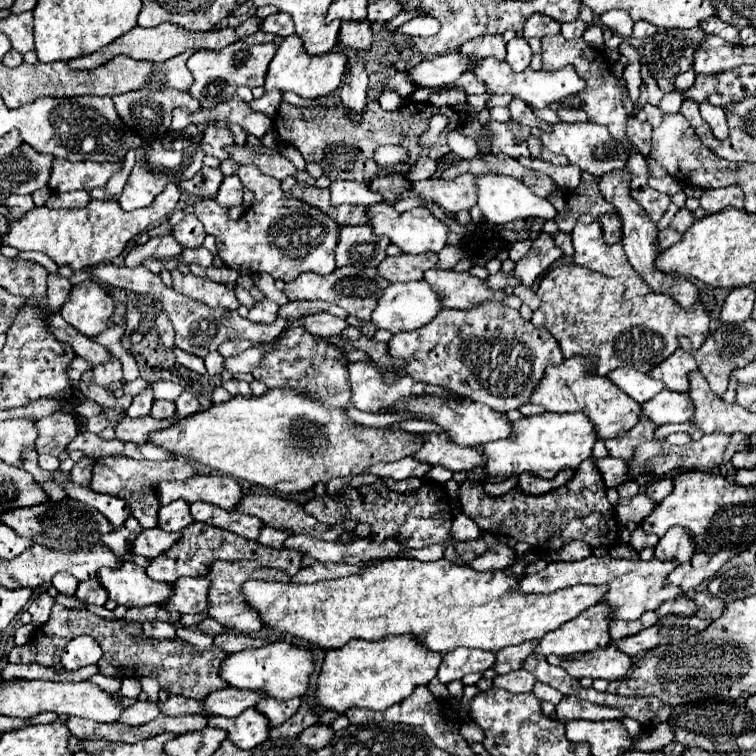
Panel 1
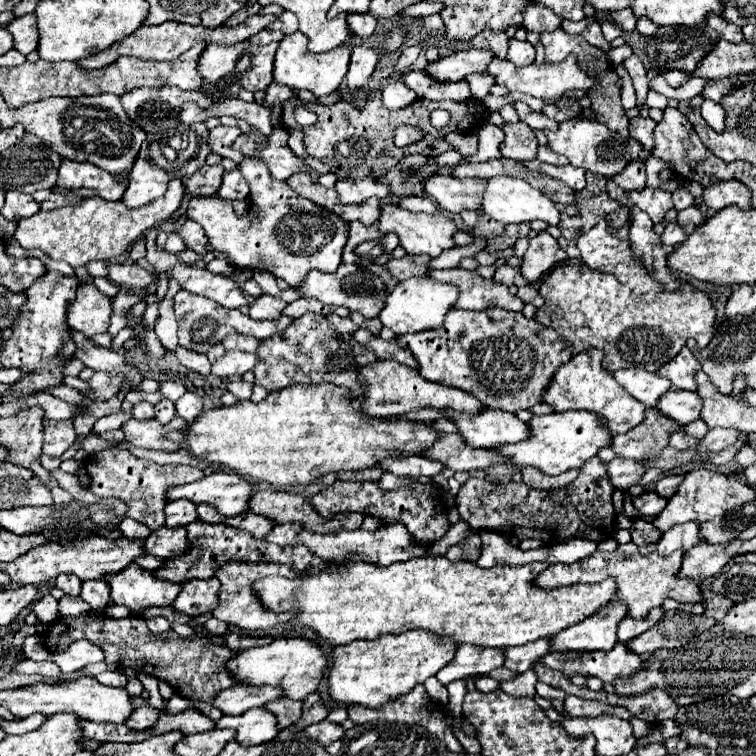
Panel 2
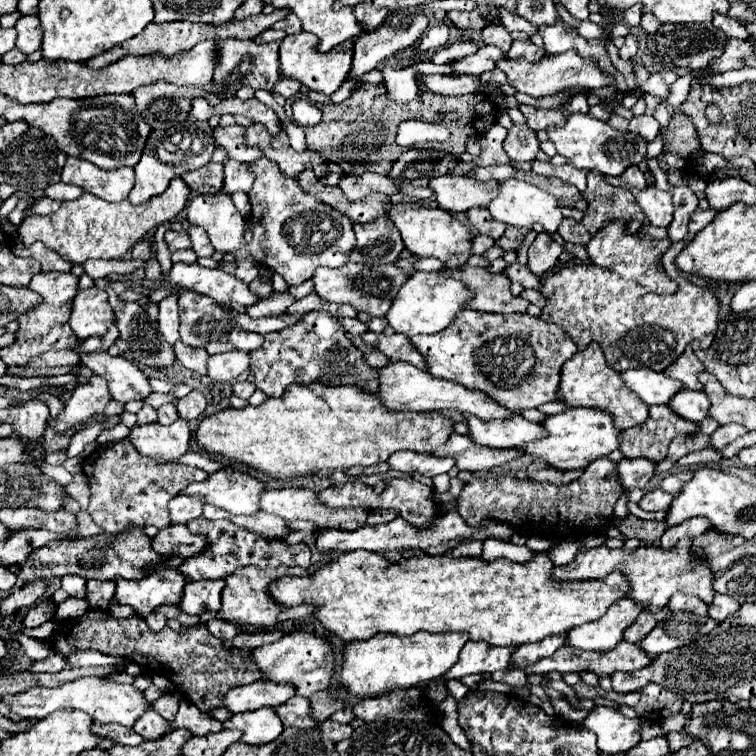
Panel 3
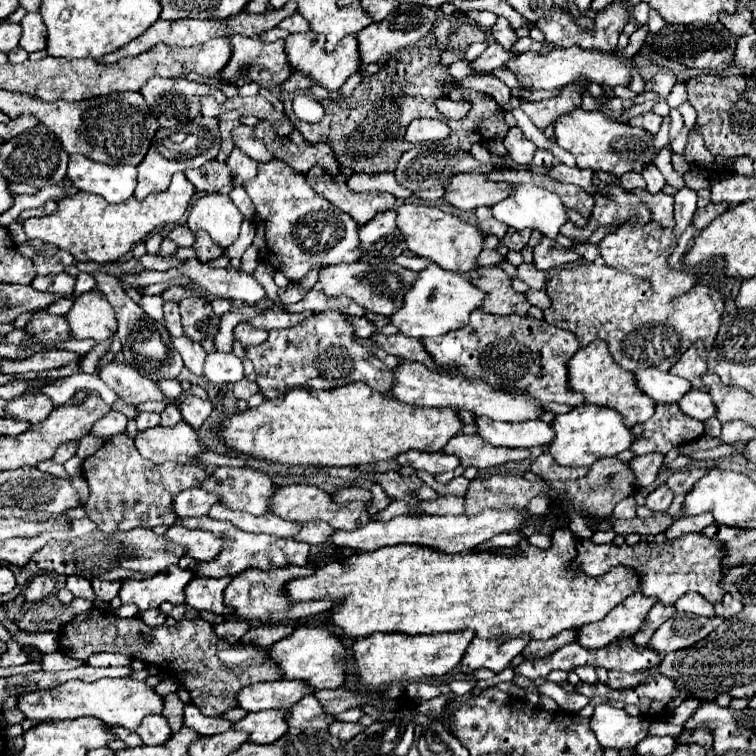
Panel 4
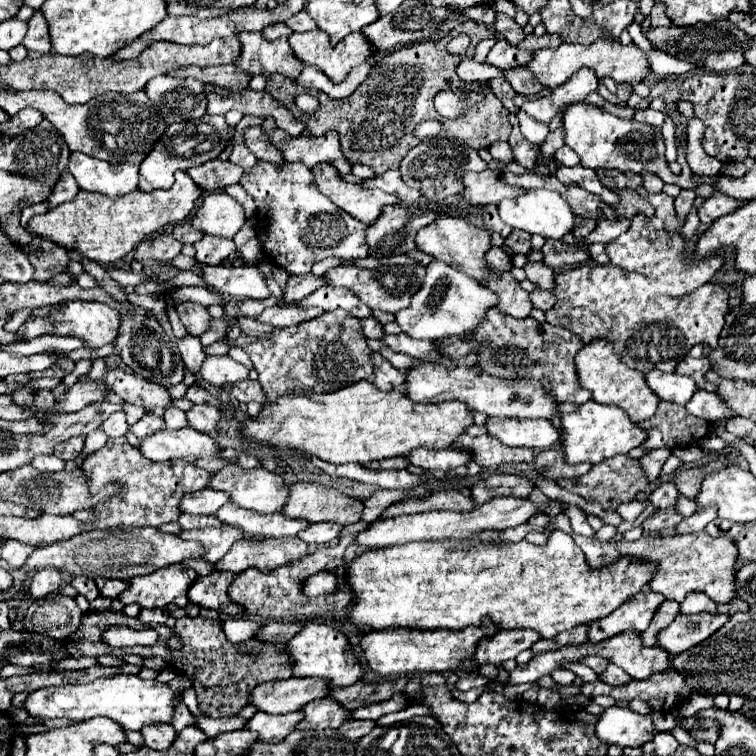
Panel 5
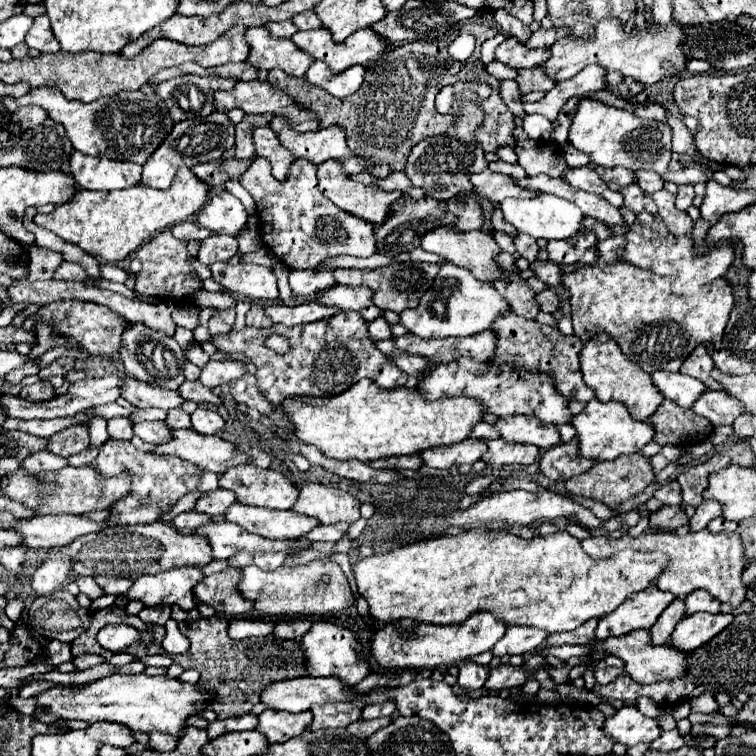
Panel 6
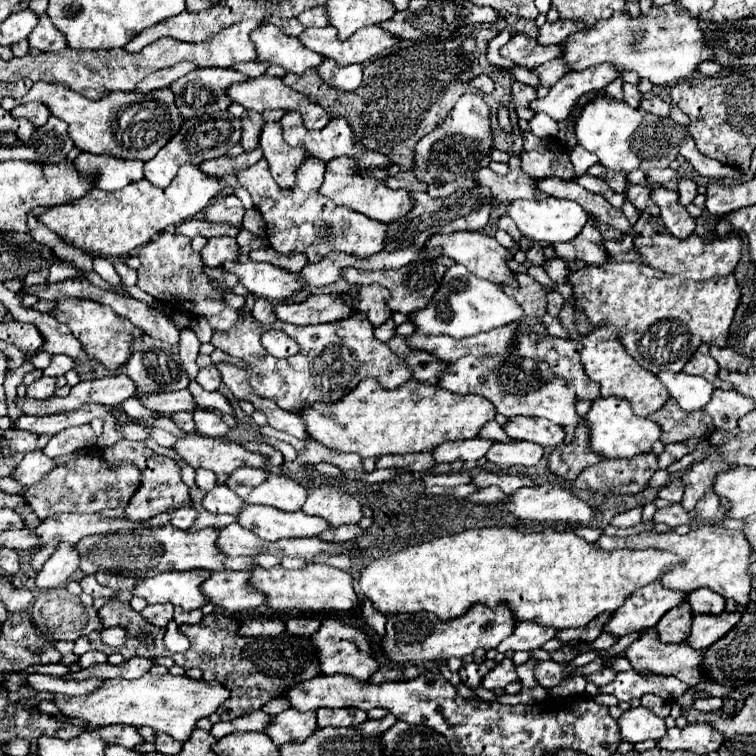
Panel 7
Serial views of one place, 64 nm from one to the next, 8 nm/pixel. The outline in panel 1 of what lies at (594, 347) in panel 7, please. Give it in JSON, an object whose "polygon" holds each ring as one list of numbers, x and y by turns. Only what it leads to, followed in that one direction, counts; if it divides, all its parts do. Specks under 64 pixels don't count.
{"polygon":[[572,356,560,366,548,368,544,380,532,394,532,402,544,406,548,412,584,412,594,422,602,440,628,432,640,420,640,404,622,392,610,378,598,376,596,364,584,356]]}

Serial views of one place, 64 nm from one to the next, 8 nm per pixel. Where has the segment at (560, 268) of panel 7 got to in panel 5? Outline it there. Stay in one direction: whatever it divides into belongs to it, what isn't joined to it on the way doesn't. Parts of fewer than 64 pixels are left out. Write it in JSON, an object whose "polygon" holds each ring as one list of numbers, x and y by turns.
{"polygon":[[528,262,524,266,524,270,526,270,528,280,536,282,542,290,554,290,554,276,556,274,554,274,554,270,550,266,540,264,540,262]]}

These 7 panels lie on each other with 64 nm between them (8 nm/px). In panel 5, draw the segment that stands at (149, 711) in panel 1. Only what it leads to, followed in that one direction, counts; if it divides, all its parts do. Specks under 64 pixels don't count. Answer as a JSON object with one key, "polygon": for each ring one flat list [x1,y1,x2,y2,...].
{"polygon":[[154,724,148,728,142,728,142,736,146,746,152,750,166,750,176,740,176,732,168,724]]}

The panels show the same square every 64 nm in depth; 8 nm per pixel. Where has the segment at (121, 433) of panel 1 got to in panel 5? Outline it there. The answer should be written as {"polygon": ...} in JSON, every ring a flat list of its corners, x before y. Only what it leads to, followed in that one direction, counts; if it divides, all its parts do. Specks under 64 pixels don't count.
{"polygon":[[190,426,182,430,164,430,156,432,156,436,148,436,148,440,142,440,140,452,156,462,182,458,208,470,210,474,216,474,226,464,234,462,218,454,220,448,214,438,210,438,208,434,200,434]]}

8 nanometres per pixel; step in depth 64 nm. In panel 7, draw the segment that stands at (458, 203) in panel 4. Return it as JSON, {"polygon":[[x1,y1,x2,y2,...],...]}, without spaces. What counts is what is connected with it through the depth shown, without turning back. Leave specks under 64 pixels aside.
{"polygon":[[509,153,510,160,508,174,496,174,490,168,482,168,478,172,478,184,488,186,492,194,502,202,512,202,518,198,540,198,540,190,536,188,536,180,528,174,520,172,520,158,518,155]]}

